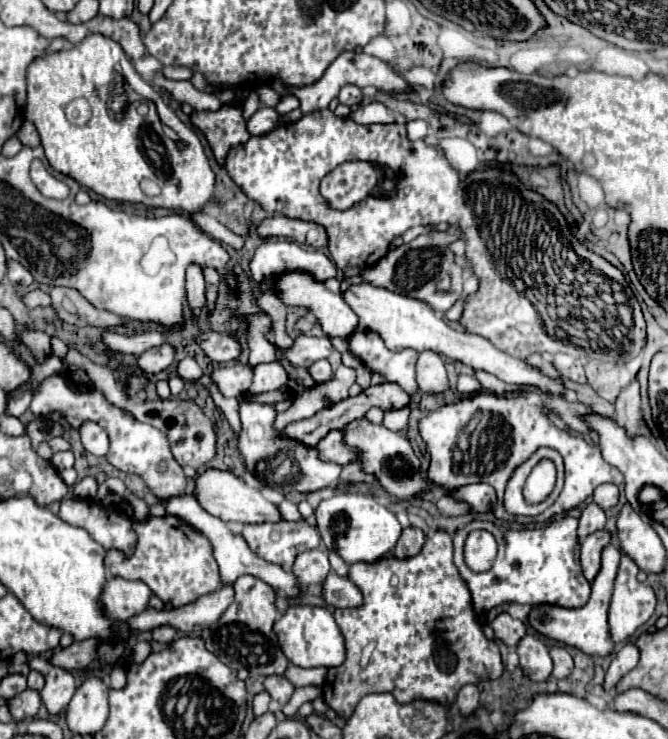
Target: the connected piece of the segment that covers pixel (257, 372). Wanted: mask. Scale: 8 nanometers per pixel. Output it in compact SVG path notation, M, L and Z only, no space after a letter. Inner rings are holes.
M268 363L268 365L256 365L252 377L252 385L246 391L246 397L250 395L260 395L268 391L280 388L288 379L288 374L279 363Z

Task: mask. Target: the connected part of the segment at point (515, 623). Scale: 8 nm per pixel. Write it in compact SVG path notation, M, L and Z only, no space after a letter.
M500 613L490 625L494 629L494 635L508 647L516 647L518 641L526 635L526 625L508 613Z

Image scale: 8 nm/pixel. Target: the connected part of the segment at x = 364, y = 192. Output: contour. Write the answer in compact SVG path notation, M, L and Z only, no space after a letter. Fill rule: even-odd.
M348 161L330 171L320 183L320 195L328 207L346 211L366 199L377 187L380 173L366 161Z

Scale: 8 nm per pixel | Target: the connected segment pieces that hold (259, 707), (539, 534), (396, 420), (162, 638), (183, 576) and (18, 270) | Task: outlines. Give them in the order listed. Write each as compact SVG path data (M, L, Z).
M266 691L258 693L258 695L254 697L254 703L252 703L252 709L254 709L254 717L258 717L258 715L266 713L266 711L268 711L268 703L270 703L270 695L268 695Z
M556 519L556 523L548 523L540 529L532 531L504 531L496 535L498 541L498 555L494 565L484 573L474 573L464 563L464 539L470 531L484 529L490 531L490 521L472 521L462 531L454 535L454 563L468 583L472 591L474 611L480 615L502 603L522 603L522 605L536 605L536 603L550 603L560 607L582 607L590 597L590 583L582 577L580 569L580 543L578 543L578 519Z
M410 405L394 411L386 411L384 415L384 427L390 431L404 431L408 427L408 417L410 417Z
M162 625L152 631L152 639L160 641L160 643L170 643L170 641L174 641L174 637L176 637L176 629L170 625Z
M150 517L148 523L134 521L134 531L138 533L138 545L132 557L126 557L122 551L114 549L106 553L106 567L112 575L144 581L154 591L154 595L172 607L182 607L218 589L220 571L212 555L210 541L182 519Z
M8 261L8 279L22 287L28 287L34 283L34 277L30 275L30 271L22 267L18 261Z

